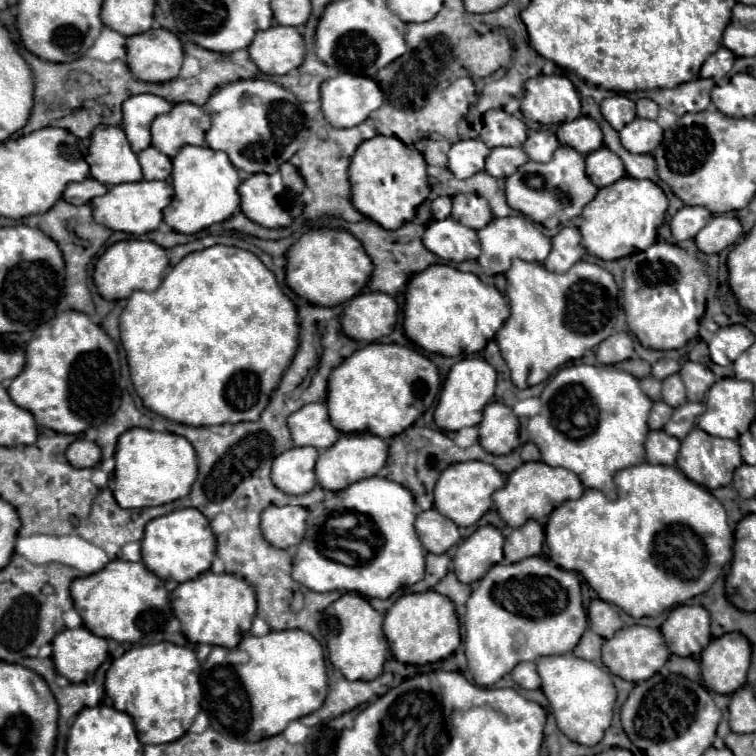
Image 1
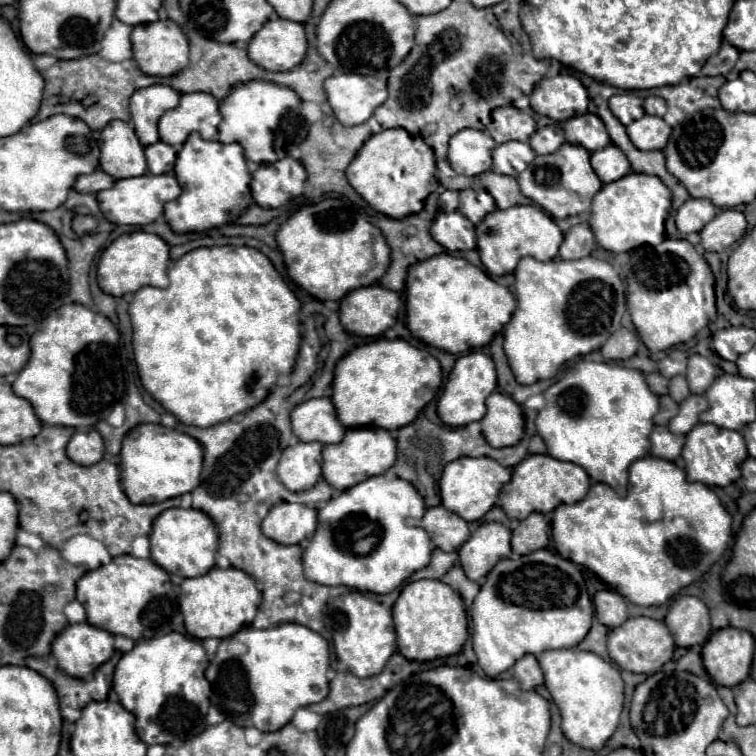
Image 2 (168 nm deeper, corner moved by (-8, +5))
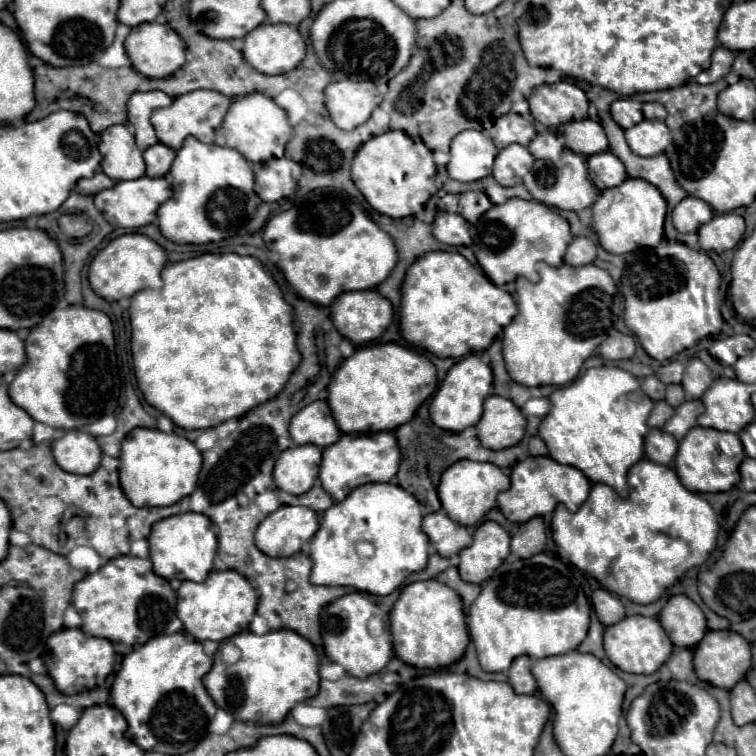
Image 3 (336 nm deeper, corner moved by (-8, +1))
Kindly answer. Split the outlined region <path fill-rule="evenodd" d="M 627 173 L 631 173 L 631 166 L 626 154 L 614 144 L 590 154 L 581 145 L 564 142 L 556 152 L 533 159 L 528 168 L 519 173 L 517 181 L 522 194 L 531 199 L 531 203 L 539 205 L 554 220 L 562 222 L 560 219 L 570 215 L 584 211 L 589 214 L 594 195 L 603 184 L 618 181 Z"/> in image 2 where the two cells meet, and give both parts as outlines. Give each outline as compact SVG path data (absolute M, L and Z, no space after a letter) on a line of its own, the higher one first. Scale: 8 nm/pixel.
M564 142L556 152L537 156L528 168L517 176L522 194L558 222L562 222L560 219L564 217L578 215L584 211L589 214L594 195L603 186L598 174L592 169L590 155L581 145Z
M614 144L591 153L590 161L592 169L598 174L599 180L603 184L618 181L627 173L631 173L631 166L626 154Z

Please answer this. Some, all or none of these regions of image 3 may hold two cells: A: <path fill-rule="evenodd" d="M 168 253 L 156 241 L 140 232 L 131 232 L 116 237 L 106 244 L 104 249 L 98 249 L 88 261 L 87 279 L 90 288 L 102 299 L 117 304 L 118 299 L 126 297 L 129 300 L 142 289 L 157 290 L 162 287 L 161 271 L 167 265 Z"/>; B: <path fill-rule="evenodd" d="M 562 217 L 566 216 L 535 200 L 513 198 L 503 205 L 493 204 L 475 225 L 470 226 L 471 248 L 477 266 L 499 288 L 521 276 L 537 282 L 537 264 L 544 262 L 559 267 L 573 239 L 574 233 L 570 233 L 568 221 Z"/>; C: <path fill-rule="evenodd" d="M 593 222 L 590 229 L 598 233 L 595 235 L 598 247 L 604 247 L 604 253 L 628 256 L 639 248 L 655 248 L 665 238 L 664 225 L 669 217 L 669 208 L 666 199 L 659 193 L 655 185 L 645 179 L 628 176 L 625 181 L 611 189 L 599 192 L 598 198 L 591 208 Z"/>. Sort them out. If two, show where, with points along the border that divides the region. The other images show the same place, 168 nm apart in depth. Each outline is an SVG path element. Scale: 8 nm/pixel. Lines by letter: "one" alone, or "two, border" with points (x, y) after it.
A: one
B: one
C: one

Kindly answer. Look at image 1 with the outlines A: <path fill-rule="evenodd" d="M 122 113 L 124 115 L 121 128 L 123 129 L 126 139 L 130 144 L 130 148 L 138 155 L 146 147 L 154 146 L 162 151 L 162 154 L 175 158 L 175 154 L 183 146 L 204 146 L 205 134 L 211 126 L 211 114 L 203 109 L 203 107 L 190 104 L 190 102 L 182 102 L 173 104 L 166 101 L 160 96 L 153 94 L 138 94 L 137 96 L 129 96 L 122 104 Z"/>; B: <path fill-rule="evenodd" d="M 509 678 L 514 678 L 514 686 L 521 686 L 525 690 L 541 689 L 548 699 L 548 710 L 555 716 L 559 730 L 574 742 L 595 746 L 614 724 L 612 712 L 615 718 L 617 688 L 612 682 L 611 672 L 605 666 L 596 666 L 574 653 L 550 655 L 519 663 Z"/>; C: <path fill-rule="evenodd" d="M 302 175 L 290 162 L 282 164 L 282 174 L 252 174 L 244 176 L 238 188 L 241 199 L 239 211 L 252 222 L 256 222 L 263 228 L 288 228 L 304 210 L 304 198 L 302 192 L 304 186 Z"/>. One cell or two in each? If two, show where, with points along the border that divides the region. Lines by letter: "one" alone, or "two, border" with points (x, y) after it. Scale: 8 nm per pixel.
A: two, border (173, 105), (168, 111), (161, 113), (151, 122), (151, 145)
B: two, border (535, 661), (538, 675), (541, 688)
C: one

